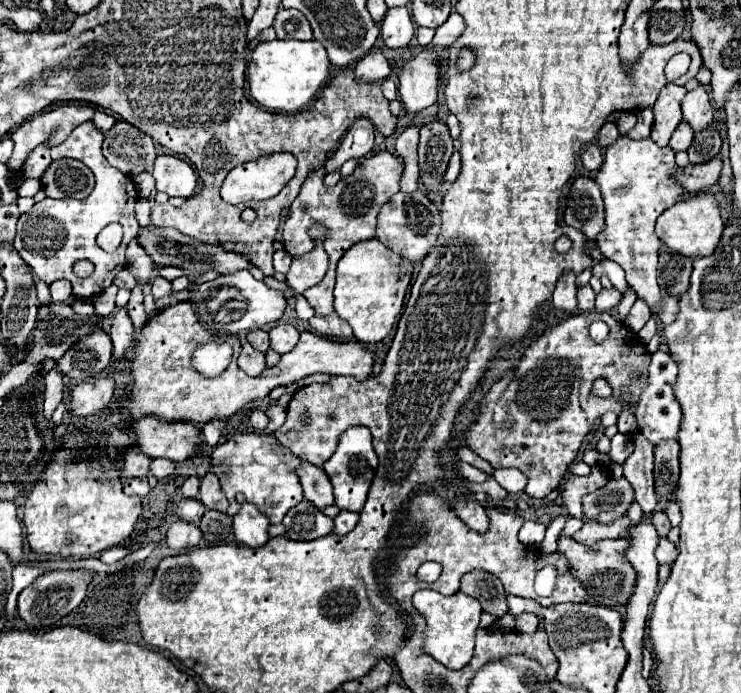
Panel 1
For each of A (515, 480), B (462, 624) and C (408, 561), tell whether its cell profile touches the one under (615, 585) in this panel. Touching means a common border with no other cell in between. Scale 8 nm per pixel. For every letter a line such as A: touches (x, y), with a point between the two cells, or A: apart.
A: apart
B: apart
C: touches (574, 575)

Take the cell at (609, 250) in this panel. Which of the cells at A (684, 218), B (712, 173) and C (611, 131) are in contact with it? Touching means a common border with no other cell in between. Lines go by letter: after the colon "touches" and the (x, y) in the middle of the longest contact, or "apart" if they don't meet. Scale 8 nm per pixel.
A: touches (659, 215)
B: touches (679, 183)
C: touches (614, 141)

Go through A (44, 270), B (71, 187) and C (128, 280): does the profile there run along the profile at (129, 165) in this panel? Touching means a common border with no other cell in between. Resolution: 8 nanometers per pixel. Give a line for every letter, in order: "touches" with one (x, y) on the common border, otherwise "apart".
A: touches (109, 162)
B: apart
C: apart

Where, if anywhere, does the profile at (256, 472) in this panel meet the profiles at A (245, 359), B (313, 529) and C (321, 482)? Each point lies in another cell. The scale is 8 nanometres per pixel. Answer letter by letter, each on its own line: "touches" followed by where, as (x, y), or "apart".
A: apart
B: touches (291, 507)
C: touches (300, 481)

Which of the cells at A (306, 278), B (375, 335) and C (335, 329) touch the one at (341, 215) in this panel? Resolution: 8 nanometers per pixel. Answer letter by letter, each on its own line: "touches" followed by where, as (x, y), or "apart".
A: touches (323, 276)
B: touches (333, 290)
C: touches (319, 314)

